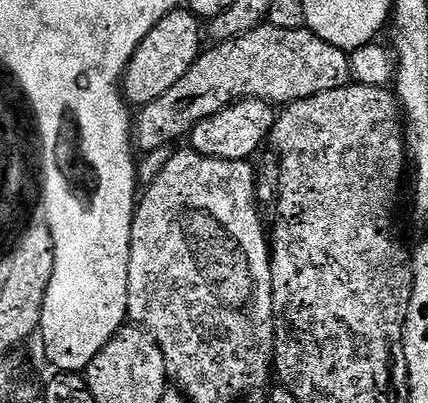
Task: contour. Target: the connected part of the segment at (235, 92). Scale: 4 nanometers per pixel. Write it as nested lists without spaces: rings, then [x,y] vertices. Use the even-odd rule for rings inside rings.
[[[261,24],[250,32],[217,43],[201,53],[170,92],[162,92],[158,100],[139,107],[134,118],[134,142],[139,149],[141,146],[141,151],[171,147],[175,138],[191,135],[202,120],[245,98],[287,104],[342,88],[353,81],[349,55],[307,28],[291,30]]]

